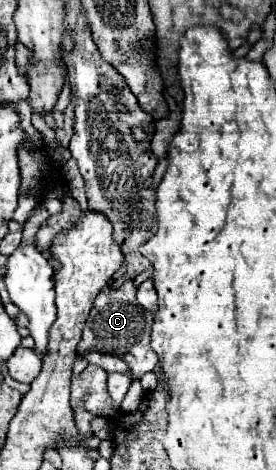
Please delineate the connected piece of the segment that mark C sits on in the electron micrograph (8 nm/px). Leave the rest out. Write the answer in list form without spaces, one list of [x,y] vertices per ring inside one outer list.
[[[134,280],[124,282],[120,288],[112,288],[112,282],[96,296],[94,308],[84,324],[82,340],[78,344],[78,356],[84,358],[86,352],[98,350],[104,354],[112,354],[116,358],[122,358],[132,374],[140,378],[144,372],[150,372],[158,364],[158,356],[150,348],[150,326],[154,320],[154,314],[148,310],[142,310],[136,302],[136,284]]]

